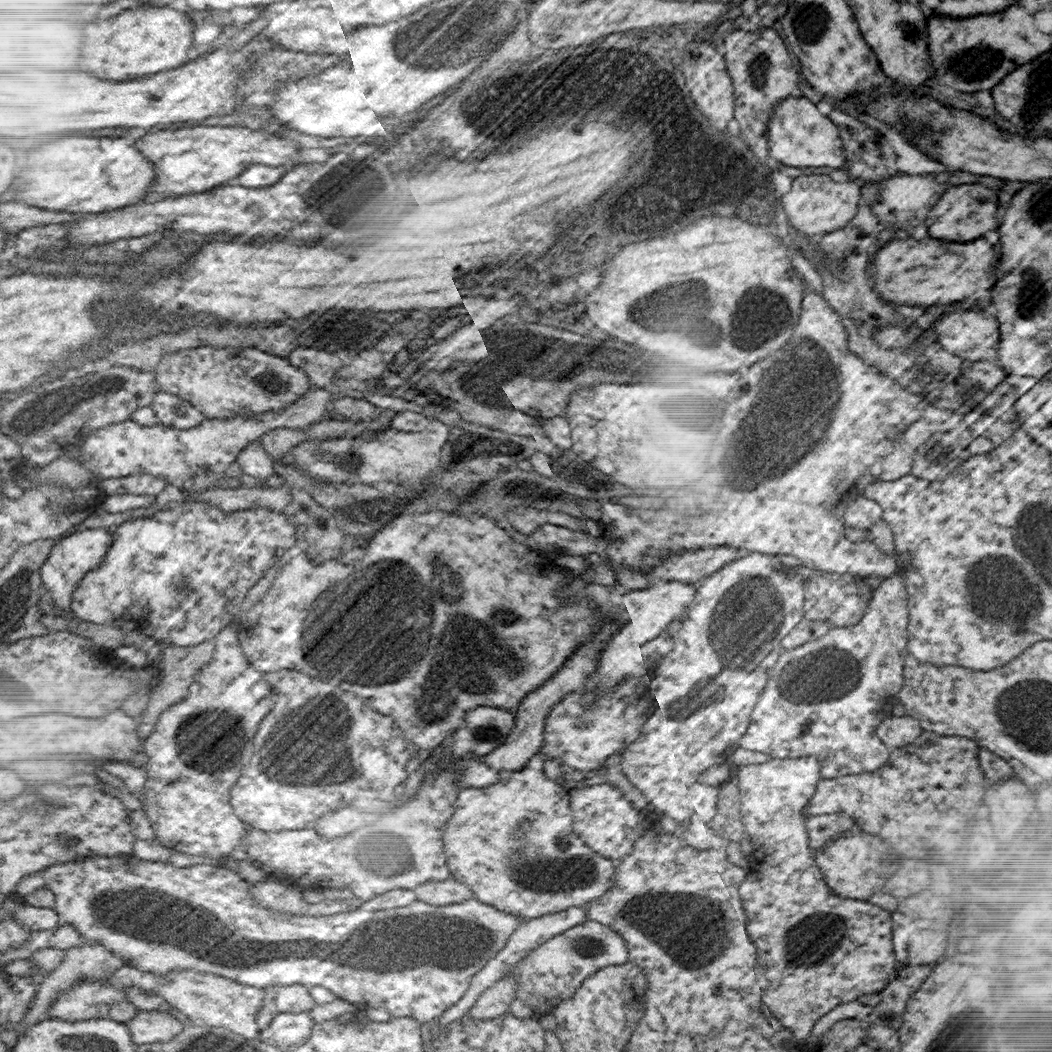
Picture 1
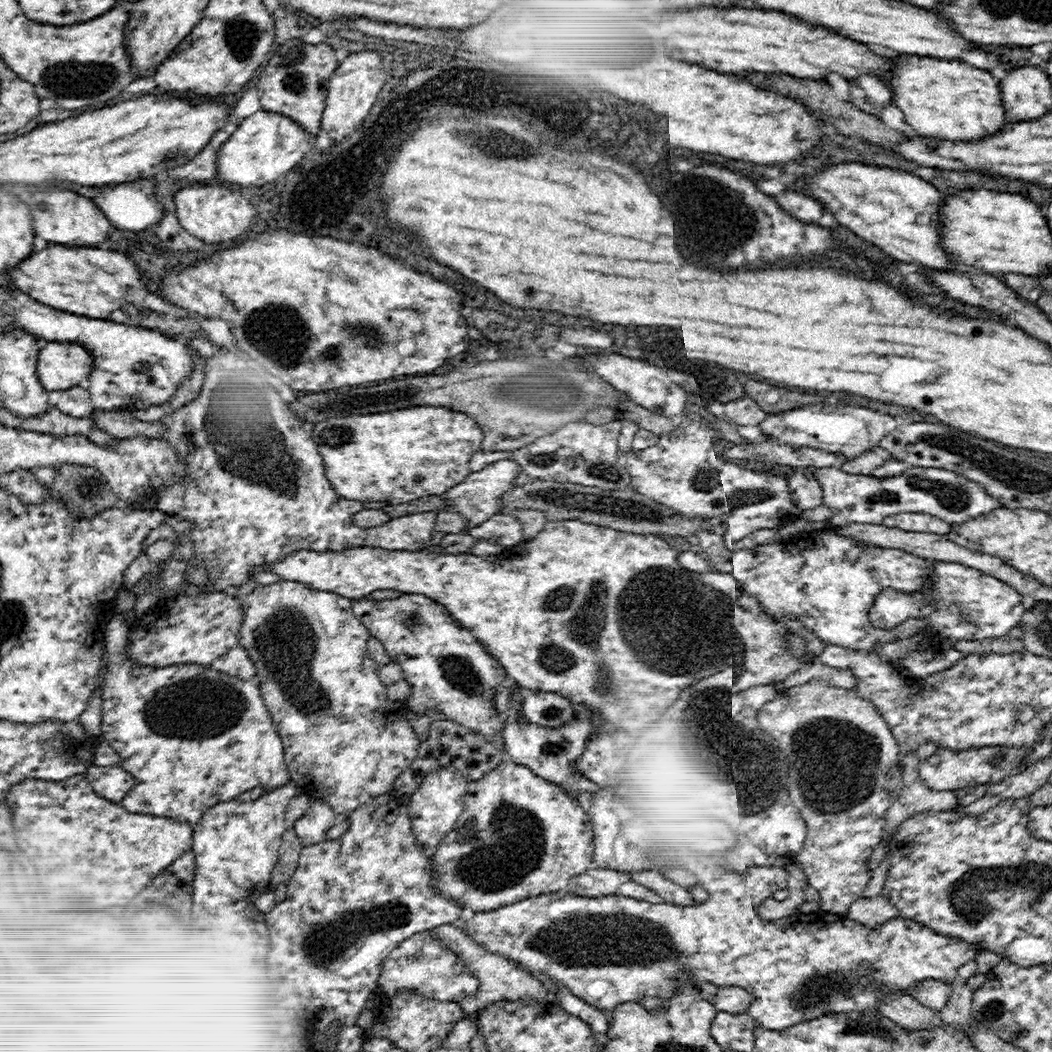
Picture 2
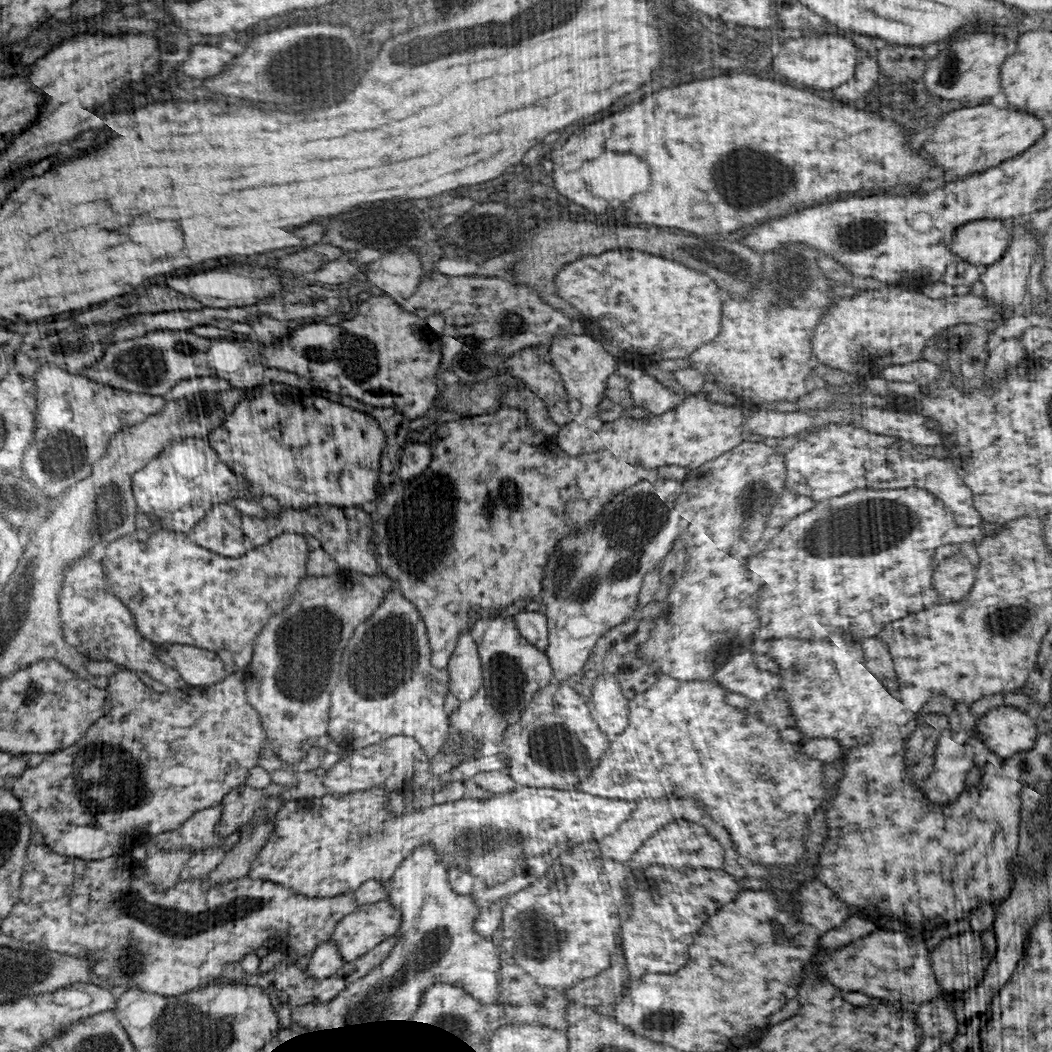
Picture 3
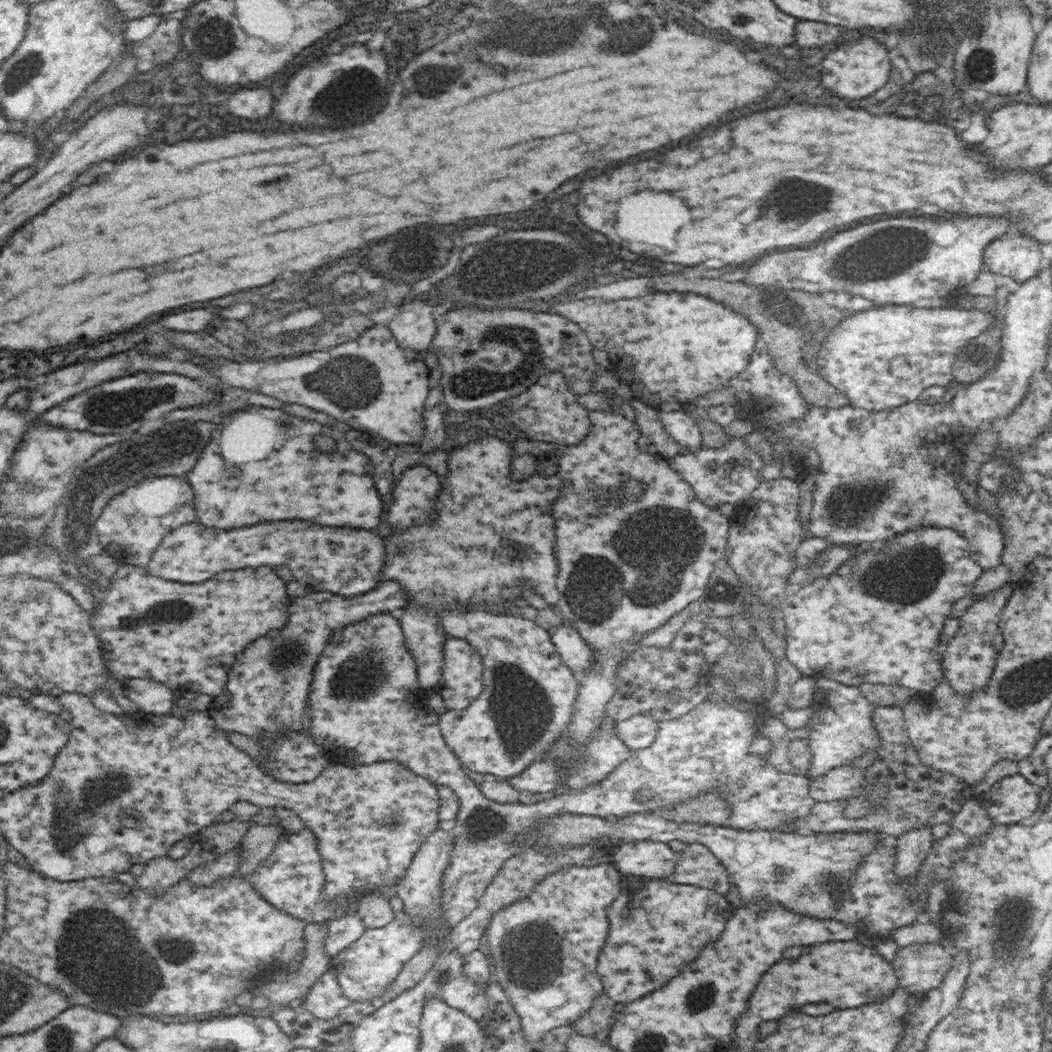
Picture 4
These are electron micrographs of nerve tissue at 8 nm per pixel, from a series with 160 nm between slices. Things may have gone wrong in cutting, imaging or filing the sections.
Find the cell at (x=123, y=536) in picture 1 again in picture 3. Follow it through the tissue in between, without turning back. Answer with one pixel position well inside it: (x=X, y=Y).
(x=288, y=445)

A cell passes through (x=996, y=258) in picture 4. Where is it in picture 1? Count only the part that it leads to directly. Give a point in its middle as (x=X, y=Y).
(x=973, y=334)

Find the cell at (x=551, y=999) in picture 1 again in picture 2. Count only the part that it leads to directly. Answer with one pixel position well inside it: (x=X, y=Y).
(x=417, y=964)

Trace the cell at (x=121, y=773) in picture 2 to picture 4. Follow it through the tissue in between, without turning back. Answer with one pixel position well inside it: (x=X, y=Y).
(x=968, y=662)

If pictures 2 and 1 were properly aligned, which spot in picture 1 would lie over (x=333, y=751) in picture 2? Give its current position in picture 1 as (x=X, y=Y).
(x=699, y=732)

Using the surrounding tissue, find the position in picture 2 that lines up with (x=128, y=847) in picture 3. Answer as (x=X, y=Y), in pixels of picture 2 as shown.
(x=988, y=962)

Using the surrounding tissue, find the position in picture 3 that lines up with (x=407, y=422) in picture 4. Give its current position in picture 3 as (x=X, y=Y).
(x=412, y=398)

